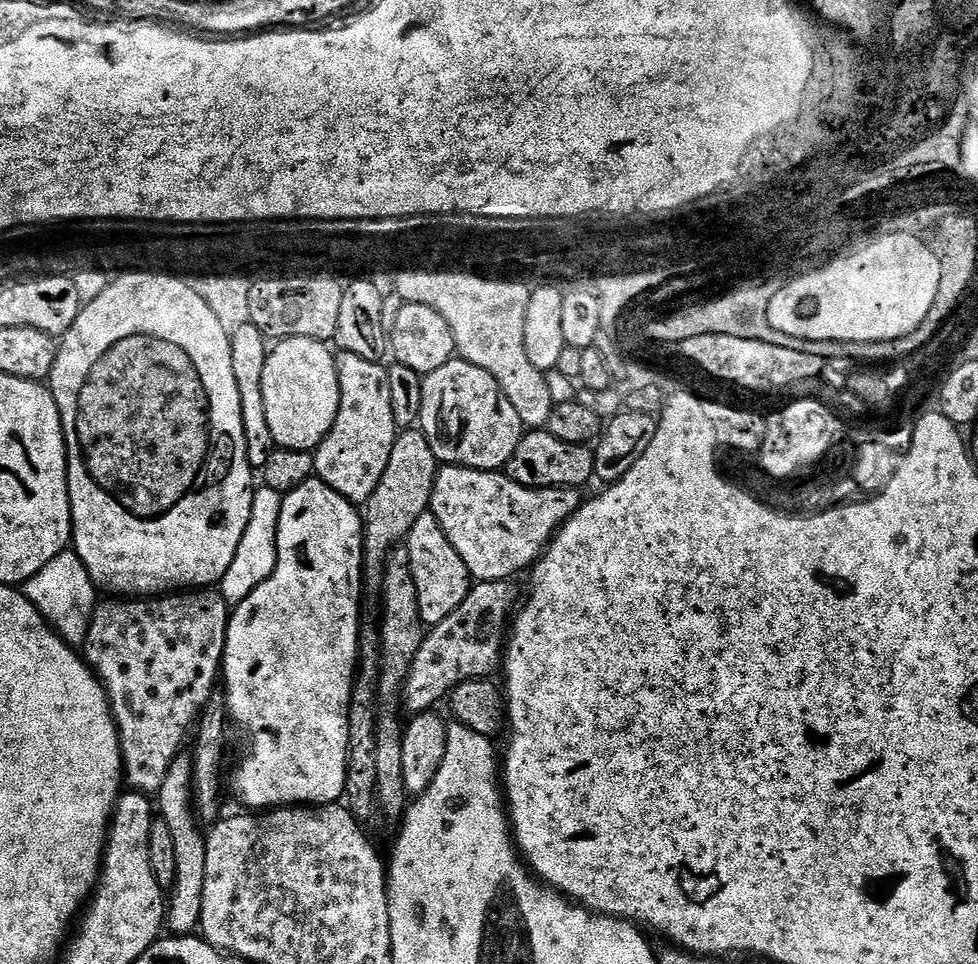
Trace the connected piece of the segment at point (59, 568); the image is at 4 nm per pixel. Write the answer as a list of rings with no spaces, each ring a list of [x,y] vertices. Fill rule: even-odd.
[[[75,550],[58,554],[58,558],[50,558],[50,562],[46,562],[46,566],[34,574],[34,578],[22,585],[22,591],[29,602],[44,615],[48,627],[67,644],[82,646],[86,642],[92,615],[96,612],[98,589]]]

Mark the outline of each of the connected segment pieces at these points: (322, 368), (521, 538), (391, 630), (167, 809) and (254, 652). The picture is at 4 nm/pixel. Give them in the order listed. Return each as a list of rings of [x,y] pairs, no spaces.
[[[314,338],[281,340],[275,347],[266,358],[266,370],[262,370],[262,402],[266,402],[266,422],[270,425],[270,434],[274,434],[277,448],[312,452],[323,442],[326,434],[330,434],[338,418],[340,383],[336,356],[325,341]]]
[[[444,466],[437,471],[430,510],[438,518],[450,546],[458,550],[473,581],[511,581],[519,572],[527,573],[552,543],[553,536],[580,508],[581,493],[575,488],[523,488],[503,471],[483,472],[477,468]]]
[[[397,546],[392,549],[384,566],[383,588],[382,588],[382,620],[378,627],[380,634],[379,659],[380,674],[378,684],[377,701],[380,703],[377,709],[376,719],[376,804],[380,812],[394,824],[399,823],[407,811],[408,795],[405,790],[404,779],[402,778],[402,738],[404,737],[404,722],[397,716],[400,711],[399,700],[401,699],[406,678],[409,676],[410,666],[413,665],[414,657],[421,649],[422,642],[426,635],[426,625],[418,610],[417,586],[414,583],[413,568],[410,566],[410,556],[407,547]]]
[[[181,752],[170,764],[169,773],[156,793],[159,817],[166,822],[174,843],[175,882],[166,904],[166,926],[173,935],[191,935],[200,924],[202,891],[206,878],[207,837],[199,824],[193,807],[193,755]]]
[[[319,478],[302,482],[292,492],[283,493],[284,501],[278,518],[276,535],[276,565],[266,578],[240,604],[231,609],[228,617],[228,633],[224,643],[222,683],[227,696],[227,715],[231,723],[244,731],[244,748],[248,753],[240,760],[232,776],[232,792],[245,804],[248,810],[275,810],[289,806],[319,806],[335,804],[345,795],[347,786],[348,708],[351,706],[352,686],[356,679],[360,655],[360,596],[364,579],[364,521],[362,512],[342,494],[328,488]]]

